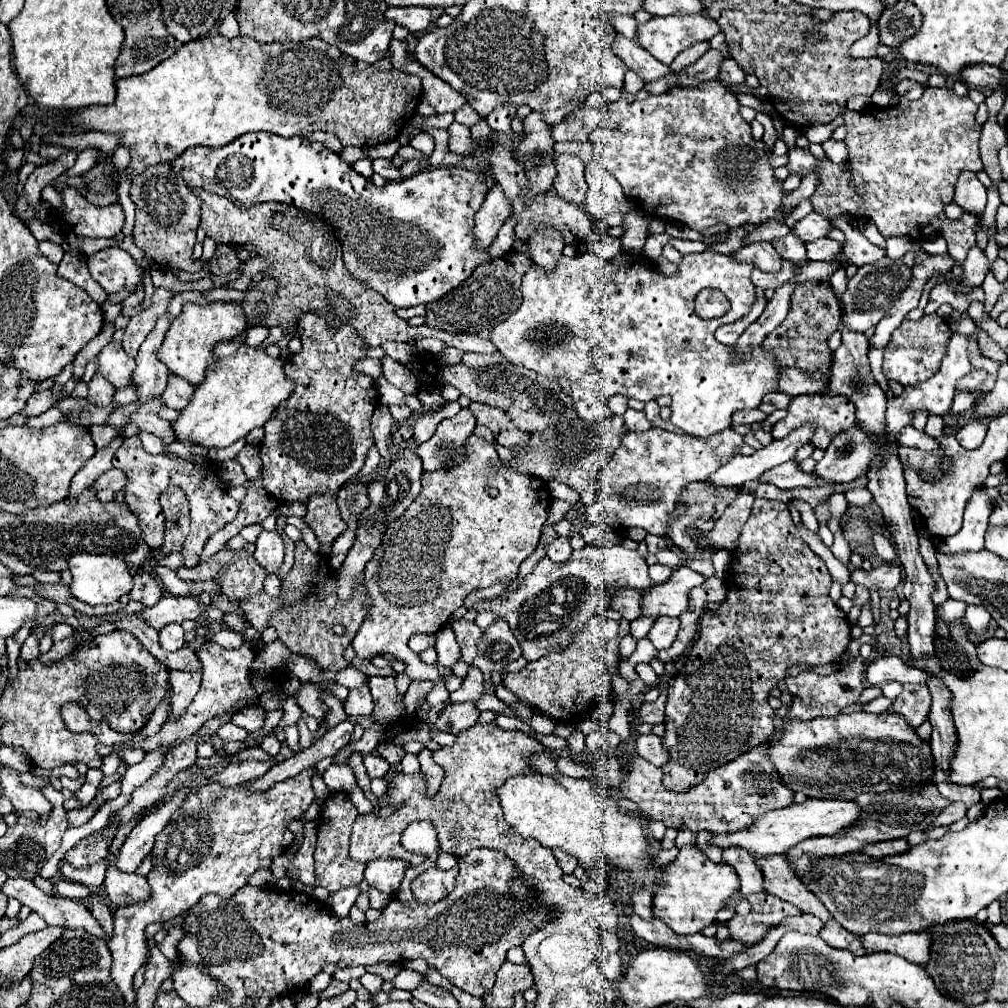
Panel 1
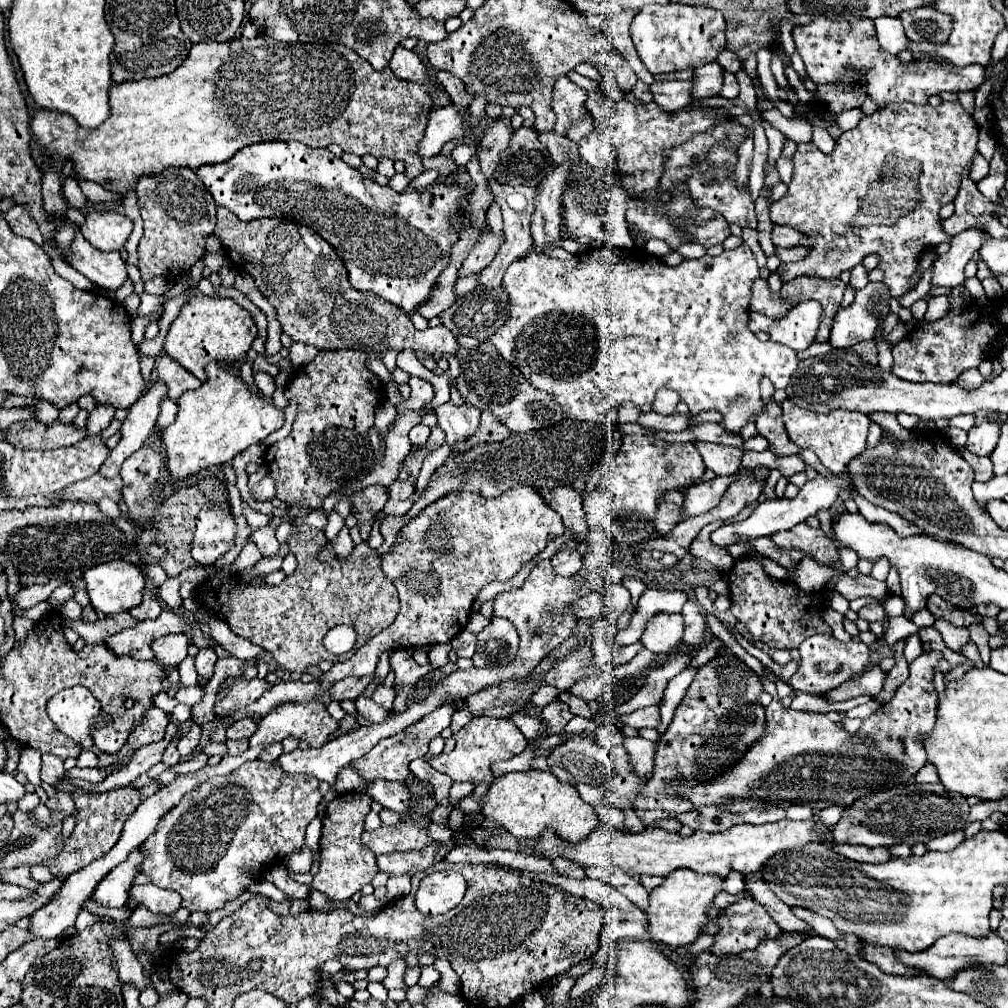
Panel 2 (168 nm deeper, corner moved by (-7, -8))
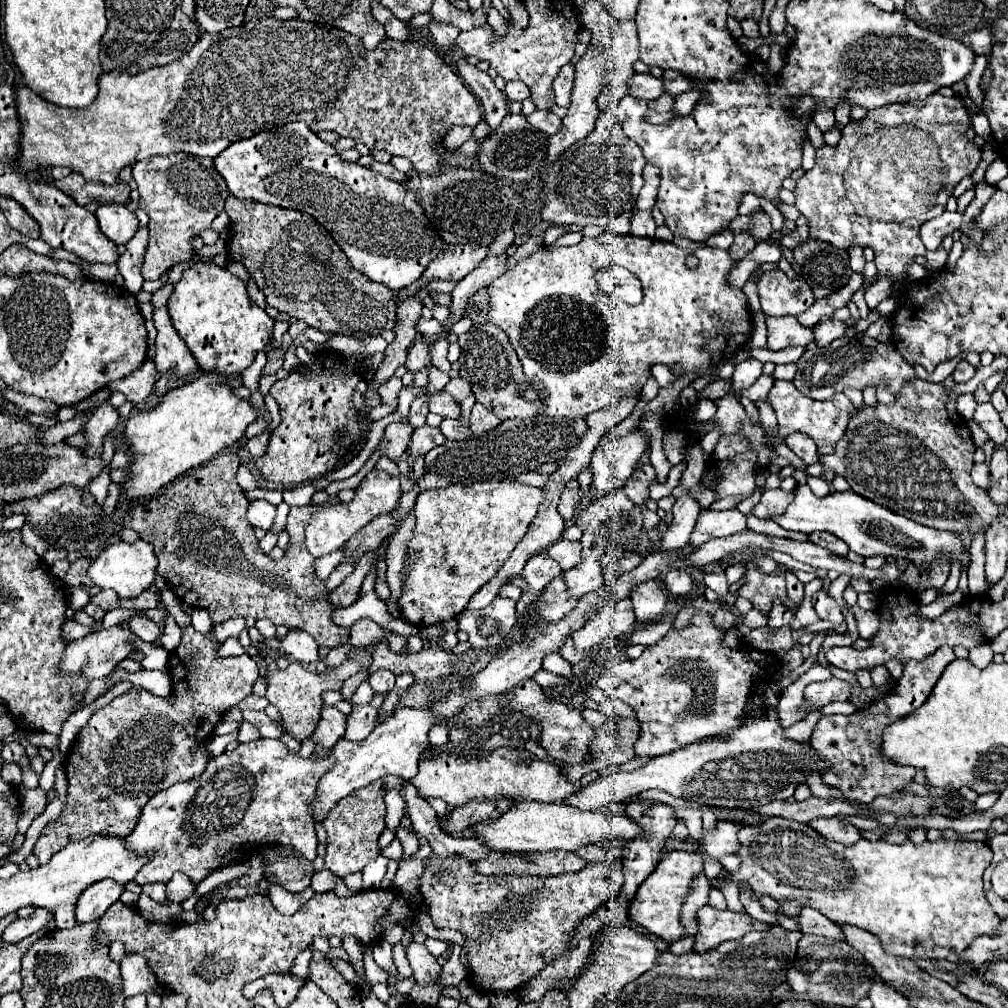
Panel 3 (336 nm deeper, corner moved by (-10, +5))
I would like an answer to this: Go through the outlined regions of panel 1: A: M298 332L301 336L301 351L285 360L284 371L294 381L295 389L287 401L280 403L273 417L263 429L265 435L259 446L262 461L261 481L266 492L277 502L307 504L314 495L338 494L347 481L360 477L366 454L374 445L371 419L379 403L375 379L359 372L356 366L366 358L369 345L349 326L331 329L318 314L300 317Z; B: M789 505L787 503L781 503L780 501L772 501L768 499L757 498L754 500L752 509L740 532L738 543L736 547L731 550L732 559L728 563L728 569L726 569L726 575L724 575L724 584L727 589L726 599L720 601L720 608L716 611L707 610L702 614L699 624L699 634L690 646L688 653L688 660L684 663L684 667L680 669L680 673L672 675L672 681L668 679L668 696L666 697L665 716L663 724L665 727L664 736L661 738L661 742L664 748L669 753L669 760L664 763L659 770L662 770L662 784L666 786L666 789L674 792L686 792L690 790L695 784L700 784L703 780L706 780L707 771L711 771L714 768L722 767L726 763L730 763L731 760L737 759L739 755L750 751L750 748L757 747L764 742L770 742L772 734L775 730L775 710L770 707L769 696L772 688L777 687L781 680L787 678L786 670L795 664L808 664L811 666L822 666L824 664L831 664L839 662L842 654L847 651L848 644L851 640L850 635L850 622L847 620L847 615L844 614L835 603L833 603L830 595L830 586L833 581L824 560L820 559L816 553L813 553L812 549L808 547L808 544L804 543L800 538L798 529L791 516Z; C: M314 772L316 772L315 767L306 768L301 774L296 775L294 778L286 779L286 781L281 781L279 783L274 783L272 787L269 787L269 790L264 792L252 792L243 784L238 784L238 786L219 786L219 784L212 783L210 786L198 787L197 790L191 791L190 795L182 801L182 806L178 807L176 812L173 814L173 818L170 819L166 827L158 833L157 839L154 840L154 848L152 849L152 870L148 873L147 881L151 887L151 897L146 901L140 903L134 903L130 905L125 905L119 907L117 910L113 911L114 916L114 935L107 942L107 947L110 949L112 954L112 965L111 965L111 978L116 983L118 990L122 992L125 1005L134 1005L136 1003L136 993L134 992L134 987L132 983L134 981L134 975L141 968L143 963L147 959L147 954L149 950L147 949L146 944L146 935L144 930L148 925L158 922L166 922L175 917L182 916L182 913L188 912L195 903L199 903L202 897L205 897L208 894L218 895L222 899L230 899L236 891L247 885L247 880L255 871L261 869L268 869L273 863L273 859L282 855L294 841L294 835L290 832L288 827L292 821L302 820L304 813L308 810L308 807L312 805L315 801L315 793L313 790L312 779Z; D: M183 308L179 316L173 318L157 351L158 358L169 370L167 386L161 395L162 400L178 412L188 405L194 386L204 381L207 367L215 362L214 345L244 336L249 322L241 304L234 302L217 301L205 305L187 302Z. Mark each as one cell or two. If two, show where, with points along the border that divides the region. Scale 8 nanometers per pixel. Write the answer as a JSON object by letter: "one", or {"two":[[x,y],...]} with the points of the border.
{"A":"one","B":"one","C":"one","D":{"two":[[169,372],[185,378],[194,385]]}}

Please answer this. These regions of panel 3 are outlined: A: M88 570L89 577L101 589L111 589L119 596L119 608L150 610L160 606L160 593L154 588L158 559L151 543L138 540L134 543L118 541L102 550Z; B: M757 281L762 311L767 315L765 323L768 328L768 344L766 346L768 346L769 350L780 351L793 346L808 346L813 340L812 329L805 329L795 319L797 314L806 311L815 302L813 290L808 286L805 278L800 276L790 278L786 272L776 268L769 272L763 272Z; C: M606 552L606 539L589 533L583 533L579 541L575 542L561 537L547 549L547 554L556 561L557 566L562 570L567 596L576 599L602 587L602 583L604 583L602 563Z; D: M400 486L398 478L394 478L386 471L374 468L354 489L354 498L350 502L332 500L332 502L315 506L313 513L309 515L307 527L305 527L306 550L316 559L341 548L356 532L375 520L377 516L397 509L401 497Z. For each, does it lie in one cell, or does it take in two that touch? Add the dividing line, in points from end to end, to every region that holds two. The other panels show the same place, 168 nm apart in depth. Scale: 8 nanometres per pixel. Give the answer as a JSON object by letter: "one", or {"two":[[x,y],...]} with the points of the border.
{"A":{"two":[[153,588],[145,589],[134,597],[119,599]]},"B":{"two":[[767,316],[780,316],[784,314],[794,316]]},"C":{"two":[[579,541],[581,561],[563,573]]},"D":"one"}

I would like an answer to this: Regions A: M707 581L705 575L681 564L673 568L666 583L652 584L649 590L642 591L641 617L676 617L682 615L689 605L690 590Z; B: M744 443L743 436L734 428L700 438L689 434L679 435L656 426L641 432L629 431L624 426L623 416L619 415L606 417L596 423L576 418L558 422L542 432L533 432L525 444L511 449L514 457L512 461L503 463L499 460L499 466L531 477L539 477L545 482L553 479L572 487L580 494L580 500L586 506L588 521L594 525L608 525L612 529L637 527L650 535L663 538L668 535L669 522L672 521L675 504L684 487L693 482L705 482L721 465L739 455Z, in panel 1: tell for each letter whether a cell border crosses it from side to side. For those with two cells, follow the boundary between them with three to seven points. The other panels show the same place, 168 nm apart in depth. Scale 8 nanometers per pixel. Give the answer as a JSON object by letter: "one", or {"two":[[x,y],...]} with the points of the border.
{"A":"one","B":{"two":[[627,430],[621,436],[619,445],[597,471],[594,477],[594,499],[586,506]]}}

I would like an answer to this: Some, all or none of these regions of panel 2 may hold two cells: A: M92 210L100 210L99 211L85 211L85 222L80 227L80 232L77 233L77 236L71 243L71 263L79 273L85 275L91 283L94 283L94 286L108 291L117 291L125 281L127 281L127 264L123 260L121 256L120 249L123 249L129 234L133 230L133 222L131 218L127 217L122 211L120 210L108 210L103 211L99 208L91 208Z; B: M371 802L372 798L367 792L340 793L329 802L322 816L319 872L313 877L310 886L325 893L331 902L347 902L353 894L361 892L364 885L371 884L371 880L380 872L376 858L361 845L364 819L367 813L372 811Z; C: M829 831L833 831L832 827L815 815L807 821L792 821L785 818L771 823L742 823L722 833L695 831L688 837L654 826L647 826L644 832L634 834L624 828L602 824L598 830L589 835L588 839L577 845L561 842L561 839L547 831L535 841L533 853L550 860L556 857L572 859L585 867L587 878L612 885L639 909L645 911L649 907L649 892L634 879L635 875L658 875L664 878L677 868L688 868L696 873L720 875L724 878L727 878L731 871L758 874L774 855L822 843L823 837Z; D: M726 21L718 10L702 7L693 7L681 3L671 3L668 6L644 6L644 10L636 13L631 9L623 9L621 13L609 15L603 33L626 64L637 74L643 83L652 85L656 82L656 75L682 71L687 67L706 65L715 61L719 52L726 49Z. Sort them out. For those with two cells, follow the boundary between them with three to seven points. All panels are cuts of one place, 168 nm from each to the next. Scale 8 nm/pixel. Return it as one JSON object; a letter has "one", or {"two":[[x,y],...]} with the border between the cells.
{"A":{"two":[[81,232],[95,247],[103,251],[119,251]]},"B":"one","C":{"two":[[585,868],[587,866],[620,868],[633,876]]},"D":{"two":[[636,13],[630,22],[629,34],[640,61],[655,75]]}}

